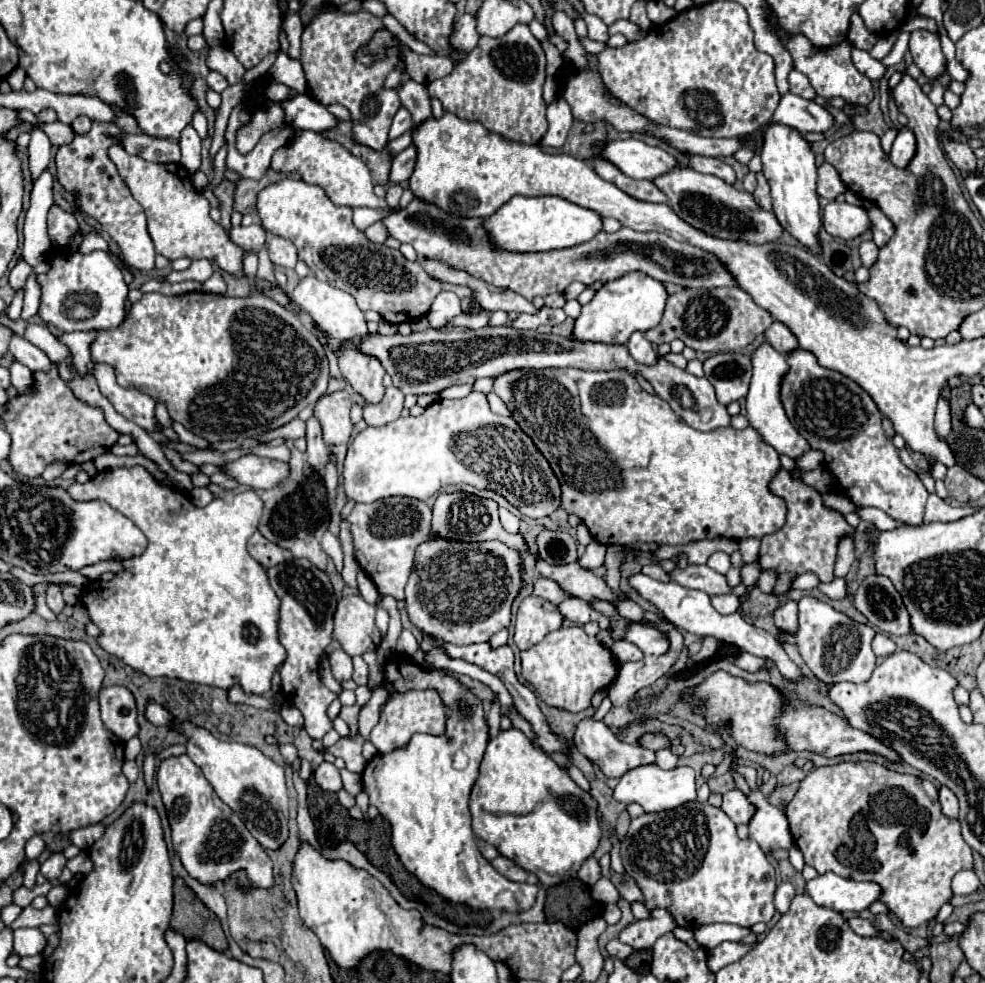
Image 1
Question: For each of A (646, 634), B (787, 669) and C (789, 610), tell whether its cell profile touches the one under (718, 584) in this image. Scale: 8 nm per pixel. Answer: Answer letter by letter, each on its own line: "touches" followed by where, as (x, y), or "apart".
A: apart
B: touches (690, 588)
C: apart

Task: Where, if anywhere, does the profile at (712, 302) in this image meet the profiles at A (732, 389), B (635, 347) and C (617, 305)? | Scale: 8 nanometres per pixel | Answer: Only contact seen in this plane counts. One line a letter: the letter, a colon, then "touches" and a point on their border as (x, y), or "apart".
A: touches (725, 352)
B: touches (648, 340)
C: touches (660, 318)

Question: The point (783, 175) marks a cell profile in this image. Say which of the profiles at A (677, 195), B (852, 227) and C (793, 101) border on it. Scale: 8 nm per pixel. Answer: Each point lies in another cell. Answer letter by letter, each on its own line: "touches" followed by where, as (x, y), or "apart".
A: touches (778, 220)
B: touches (821, 217)
C: touches (788, 126)

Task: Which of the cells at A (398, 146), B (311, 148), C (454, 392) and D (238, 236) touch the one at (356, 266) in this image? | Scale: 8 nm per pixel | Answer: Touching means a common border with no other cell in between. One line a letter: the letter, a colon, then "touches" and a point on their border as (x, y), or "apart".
A: apart
B: touches (326, 193)
C: apart
D: touches (263, 227)

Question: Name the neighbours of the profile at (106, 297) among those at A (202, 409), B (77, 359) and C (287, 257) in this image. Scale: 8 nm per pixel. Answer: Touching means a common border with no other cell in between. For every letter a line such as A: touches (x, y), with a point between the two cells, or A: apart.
A: touches (115, 327)
B: touches (80, 330)
C: apart

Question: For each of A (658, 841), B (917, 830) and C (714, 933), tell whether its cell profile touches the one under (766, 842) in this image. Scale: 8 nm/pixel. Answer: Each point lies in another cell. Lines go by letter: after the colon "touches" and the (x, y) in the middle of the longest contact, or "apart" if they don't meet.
A: touches (759, 846)
B: touches (789, 827)
C: apart

